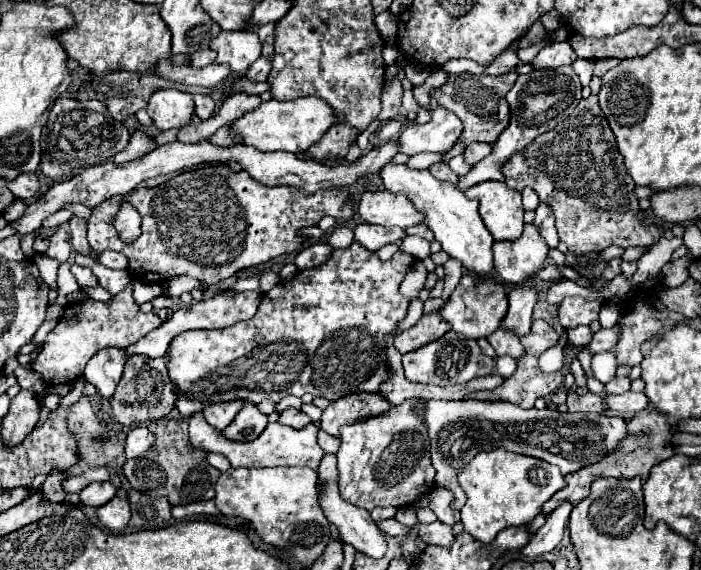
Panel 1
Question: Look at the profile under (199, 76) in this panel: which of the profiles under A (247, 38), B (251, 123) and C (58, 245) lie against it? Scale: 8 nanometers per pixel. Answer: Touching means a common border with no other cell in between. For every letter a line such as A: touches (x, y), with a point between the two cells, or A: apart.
A: touches (227, 64)
B: apart
C: apart

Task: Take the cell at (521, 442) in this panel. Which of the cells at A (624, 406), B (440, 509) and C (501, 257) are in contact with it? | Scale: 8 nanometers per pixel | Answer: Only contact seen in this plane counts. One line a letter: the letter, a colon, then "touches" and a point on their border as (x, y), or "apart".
A: touches (617, 414)
B: touches (452, 498)
C: apart

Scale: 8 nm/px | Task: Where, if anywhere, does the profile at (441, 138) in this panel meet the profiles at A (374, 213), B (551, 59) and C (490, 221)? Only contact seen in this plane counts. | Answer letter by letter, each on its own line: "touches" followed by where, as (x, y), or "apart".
A: apart
B: apart
C: apart

